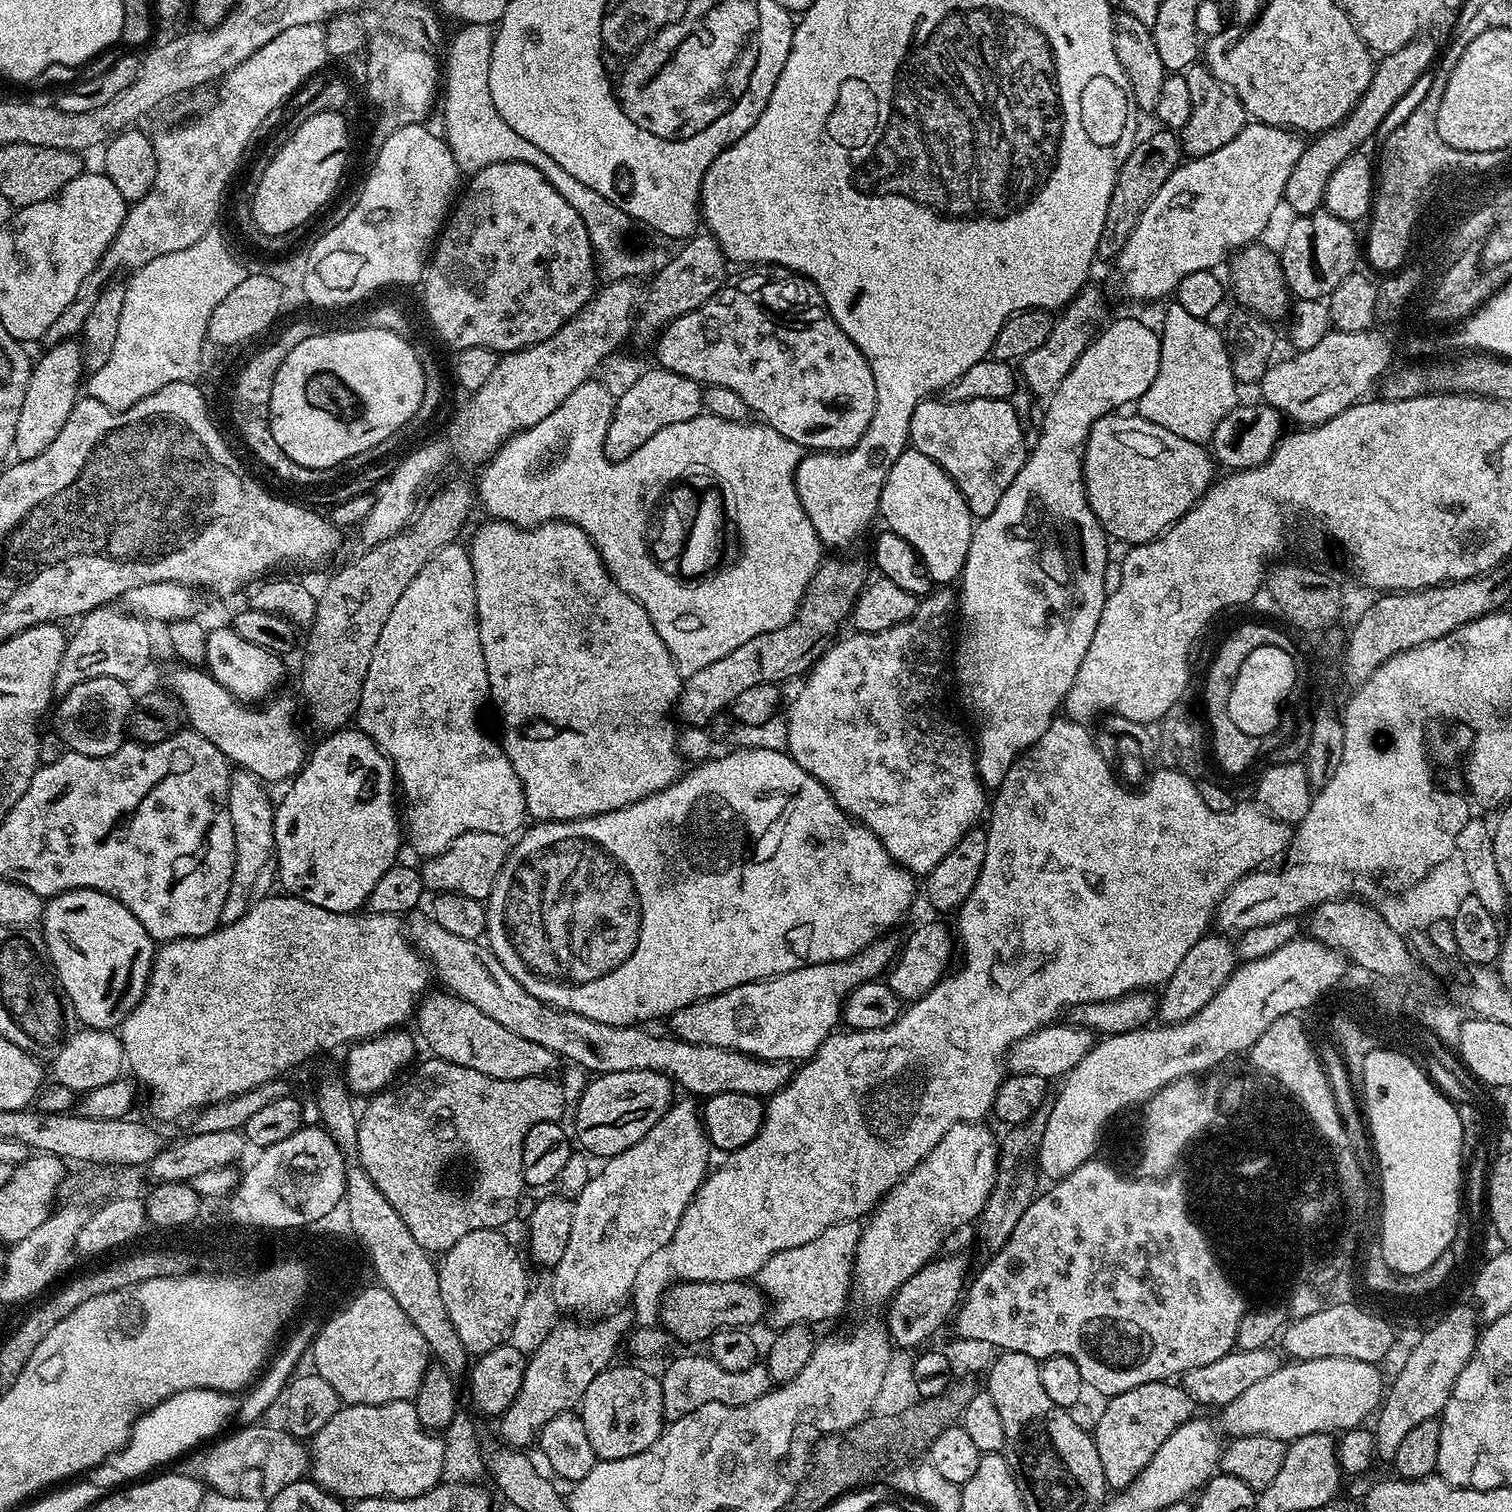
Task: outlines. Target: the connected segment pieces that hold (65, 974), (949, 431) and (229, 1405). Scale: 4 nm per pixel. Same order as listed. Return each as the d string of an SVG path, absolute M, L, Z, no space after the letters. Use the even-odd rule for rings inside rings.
M71 888L45 903L42 935L48 948L48 959L74 1006L77 1021L85 1028L119 1029L144 997L152 973L152 961L156 959L158 948L146 926L142 926L142 922L138 922L138 918L134 918L134 914L110 894L93 888Z
M925 398L910 414L908 439L926 458L938 462L966 498L973 517L989 516L1006 494L1010 482L1018 478L1029 449L1024 448L1024 428L1011 399L974 398L954 402L943 398Z
M209 1388L176 1392L150 1409L145 1416L139 1416L128 1436L128 1443L91 1469L86 1479L96 1488L104 1488L100 1490L116 1490L125 1482L139 1481L155 1473L159 1464L168 1464L171 1460L178 1459L183 1452L198 1447L203 1440L211 1441L219 1437L229 1427L227 1424L233 1423L237 1415L237 1405L237 1397L231 1392L219 1392Z

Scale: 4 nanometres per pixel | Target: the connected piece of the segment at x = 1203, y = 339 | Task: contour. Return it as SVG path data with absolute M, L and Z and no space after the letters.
M1169 304L1164 328L1159 329L1162 362L1158 362L1158 374L1150 382L1150 390L1139 398L1138 414L1154 422L1154 426L1178 434L1178 438L1204 444L1211 441L1214 426L1236 408L1238 382L1232 373L1223 331L1208 320L1194 318L1180 304Z

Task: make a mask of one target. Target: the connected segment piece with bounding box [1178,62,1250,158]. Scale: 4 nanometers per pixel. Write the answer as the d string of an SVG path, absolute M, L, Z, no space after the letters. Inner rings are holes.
M1203 63L1193 64L1183 75L1186 78L1186 86L1190 86L1190 94L1193 96L1190 118L1178 132L1183 155L1195 158L1210 154L1214 150L1222 150L1222 146L1238 138L1244 125L1249 123L1248 113L1245 112L1240 99L1231 90L1218 83Z

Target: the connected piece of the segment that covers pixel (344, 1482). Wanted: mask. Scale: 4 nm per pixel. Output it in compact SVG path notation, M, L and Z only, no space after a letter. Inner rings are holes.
M412 1400L385 1404L350 1404L342 1406L310 1440L310 1476L320 1488L325 1488L345 1502L355 1502L375 1496L418 1498L441 1483L444 1440L418 1422L418 1410Z

